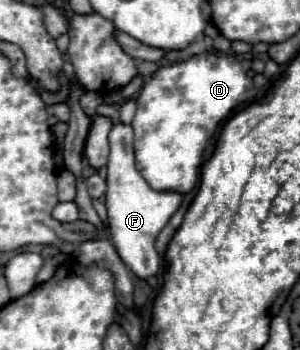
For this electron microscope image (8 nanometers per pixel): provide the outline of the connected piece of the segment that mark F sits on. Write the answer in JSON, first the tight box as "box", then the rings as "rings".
{"box":[105,122,181,278],"rings":[[[117,122],[109,132],[109,164],[107,164],[107,192],[105,206],[109,216],[111,242],[115,244],[121,260],[139,276],[149,278],[159,270],[159,254],[155,250],[155,238],[159,230],[169,222],[169,218],[177,212],[181,204],[181,194],[177,192],[159,192],[153,190],[145,178],[141,178],[135,168],[133,156],[133,128],[129,124]]]}

